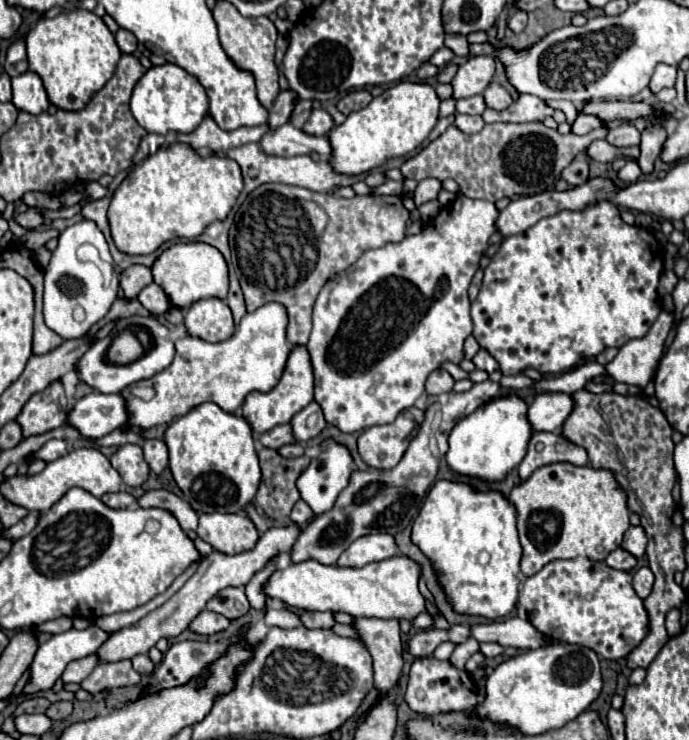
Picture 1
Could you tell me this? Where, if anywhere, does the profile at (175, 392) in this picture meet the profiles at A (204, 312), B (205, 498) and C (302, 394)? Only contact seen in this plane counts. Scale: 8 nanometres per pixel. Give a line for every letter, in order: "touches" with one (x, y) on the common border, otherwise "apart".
A: touches (210, 341)
B: touches (201, 404)
C: touches (275, 384)

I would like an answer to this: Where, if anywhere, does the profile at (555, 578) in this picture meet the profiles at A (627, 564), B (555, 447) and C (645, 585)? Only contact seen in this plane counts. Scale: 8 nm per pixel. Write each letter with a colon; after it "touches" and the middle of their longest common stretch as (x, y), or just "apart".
A: touches (616, 568)
B: apart
C: touches (634, 589)

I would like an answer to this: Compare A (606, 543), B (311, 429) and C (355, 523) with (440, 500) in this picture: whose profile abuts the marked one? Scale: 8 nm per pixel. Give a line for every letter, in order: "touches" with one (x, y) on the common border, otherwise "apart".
A: touches (517, 532)
B: apart
C: touches (423, 501)

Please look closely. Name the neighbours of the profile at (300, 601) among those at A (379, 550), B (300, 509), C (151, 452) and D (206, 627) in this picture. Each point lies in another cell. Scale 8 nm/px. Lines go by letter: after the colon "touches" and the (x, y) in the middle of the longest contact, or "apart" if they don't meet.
A: touches (368, 563)
B: apart
C: apart
D: apart

